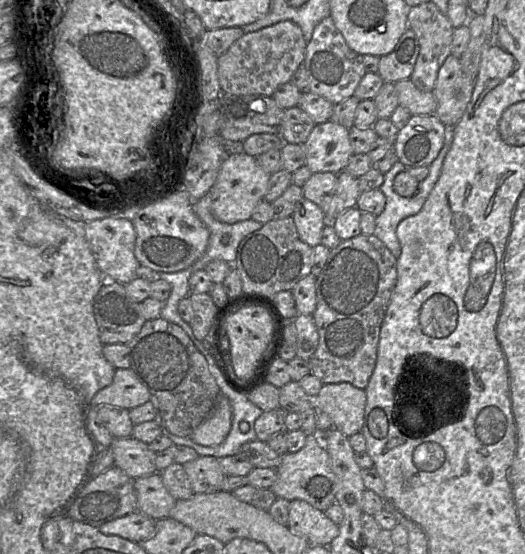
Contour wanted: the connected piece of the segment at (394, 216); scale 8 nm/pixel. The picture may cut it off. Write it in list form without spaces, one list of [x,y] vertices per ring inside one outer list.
[[[450,130],[444,146],[429,166],[429,174],[423,181],[419,182],[417,192],[411,197],[400,196],[393,188],[395,176],[399,172],[406,170],[406,166],[401,161],[398,160],[384,174],[384,180],[379,189],[385,195],[386,204],[382,213],[375,217],[374,235],[386,245],[396,259],[400,256],[400,242],[396,234],[397,226],[403,219],[413,216],[421,210],[440,176],[442,165],[449,149]]]

